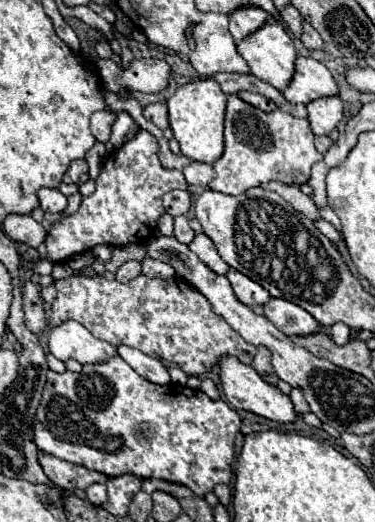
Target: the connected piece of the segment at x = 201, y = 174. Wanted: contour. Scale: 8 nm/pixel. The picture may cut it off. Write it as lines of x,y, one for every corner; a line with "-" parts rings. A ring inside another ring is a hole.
191,162
189,166
185,166
183,174
191,186
203,186
203,188
215,178
213,166
205,162

